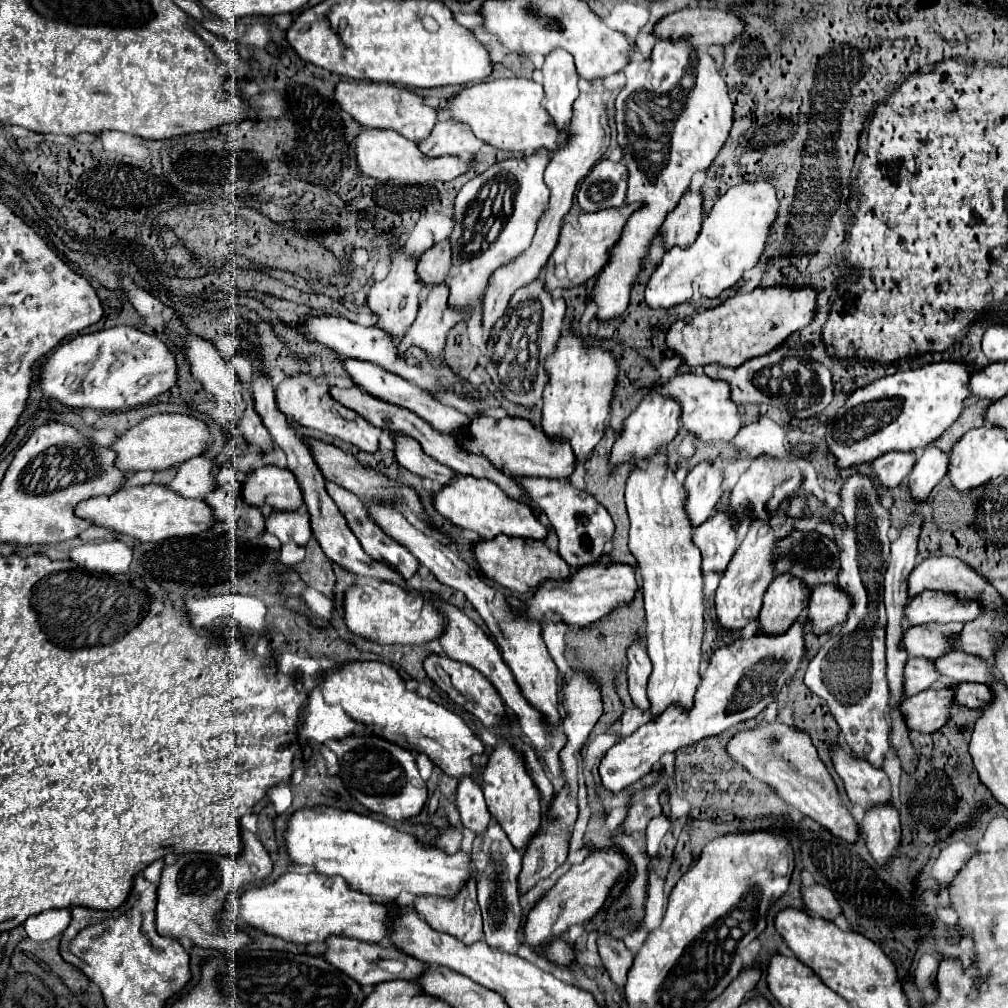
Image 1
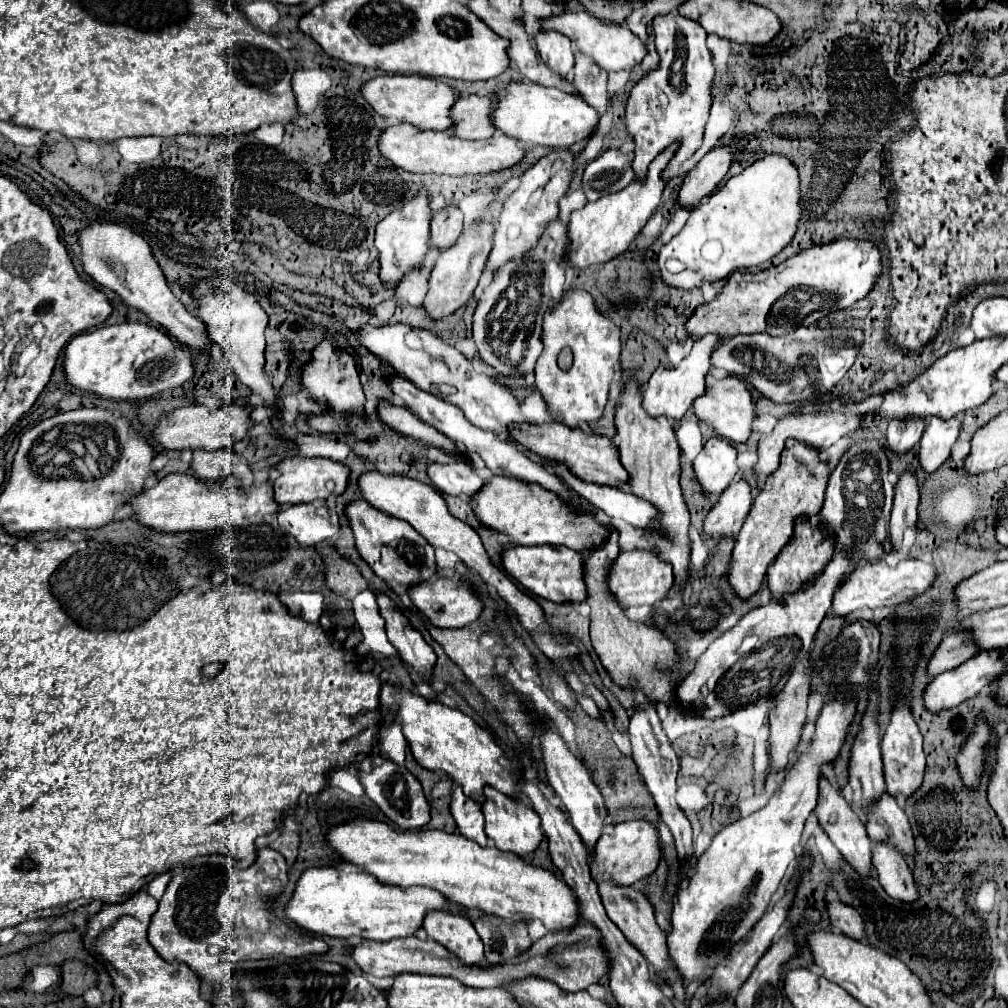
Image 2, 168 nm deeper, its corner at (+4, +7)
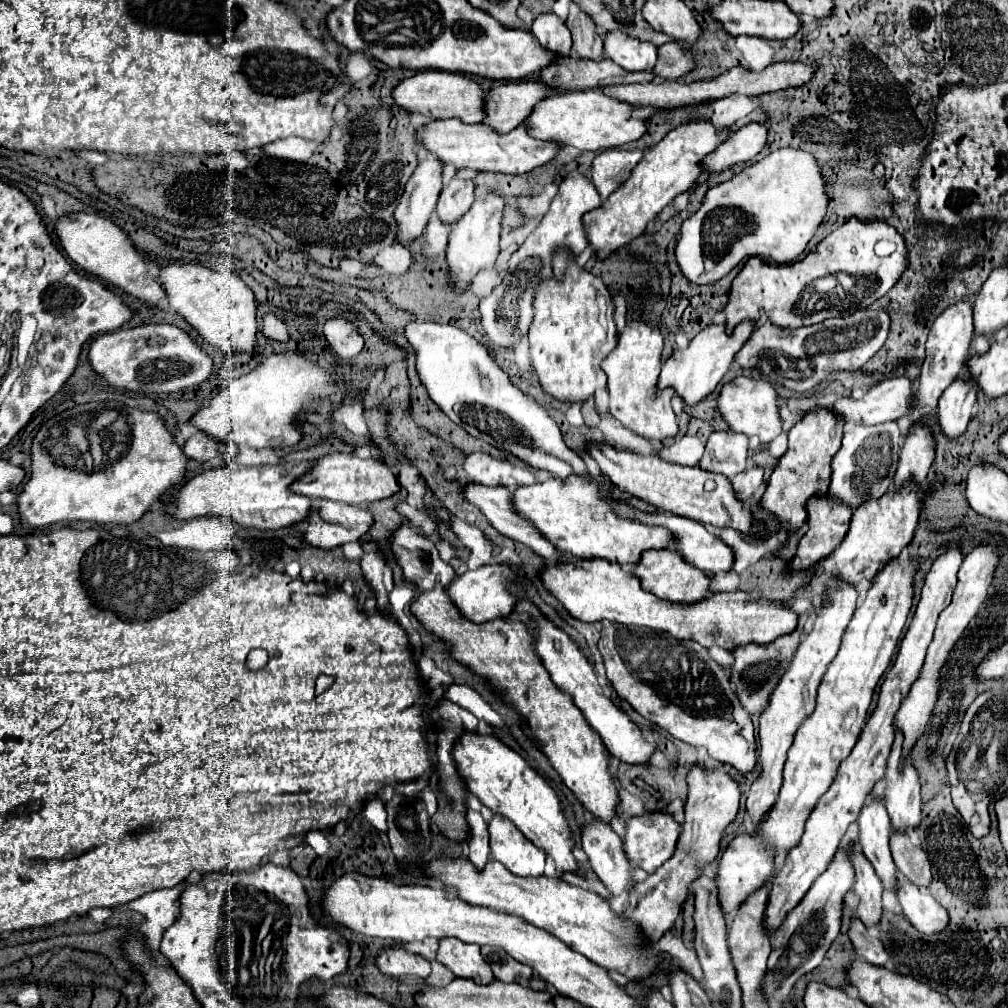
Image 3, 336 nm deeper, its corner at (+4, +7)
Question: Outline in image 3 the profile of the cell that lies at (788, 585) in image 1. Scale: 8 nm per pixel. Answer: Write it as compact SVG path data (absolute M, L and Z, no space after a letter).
M828 494L812 496L808 500L806 508L808 508L808 532L800 540L796 558L790 562L792 570L810 570L810 568L814 568L814 564L818 560L826 558L830 552L834 552L834 548L838 548L838 544L844 540L848 526L850 526L850 518L852 518L852 508L842 504L840 500L832 500Z

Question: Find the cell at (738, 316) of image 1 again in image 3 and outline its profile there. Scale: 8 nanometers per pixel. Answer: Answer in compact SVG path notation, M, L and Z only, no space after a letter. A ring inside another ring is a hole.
M850 218L844 226L828 234L818 244L818 250L812 250L806 258L798 262L770 264L762 258L750 258L744 264L742 272L732 282L730 302L724 306L726 324L732 330L736 324L744 320L758 322L762 316L766 316L772 324L778 324L782 328L800 328L824 322L826 318L834 316L850 316L856 310L866 308L874 300L882 298L900 280L906 268L908 268L908 248L904 236L896 228L888 226L880 218L876 220ZM882 238L888 238L896 244L896 250L886 258L880 258L874 252L874 246ZM836 274L854 276L856 286L834 286L826 290L814 288L816 280Z

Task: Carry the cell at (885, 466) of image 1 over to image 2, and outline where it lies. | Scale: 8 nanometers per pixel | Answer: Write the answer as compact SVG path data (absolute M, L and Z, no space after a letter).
M892 420L884 432L888 452L896 456L908 454L918 444L922 436L922 428L924 428L922 420L910 420L910 424L906 424L906 420L900 420L900 422Z

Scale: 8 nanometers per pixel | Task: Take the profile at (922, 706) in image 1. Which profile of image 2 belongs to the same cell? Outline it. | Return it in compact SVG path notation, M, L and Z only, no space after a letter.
M986 650L986 652L980 652L976 654L974 658L966 660L964 664L960 664L958 668L950 670L950 672L944 672L940 676L936 676L924 690L922 694L922 700L924 700L924 708L928 712L942 712L942 710L948 710L948 708L954 708L958 704L962 704L964 700L968 700L970 696L976 696L982 688L990 686L990 680L994 680L994 676L1006 672L1006 668L1002 668L1002 664L998 664L998 656L994 656L994 650Z

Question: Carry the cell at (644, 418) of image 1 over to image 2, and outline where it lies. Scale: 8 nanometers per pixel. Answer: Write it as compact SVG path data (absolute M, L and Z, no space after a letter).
M706 334L698 340L694 340L690 356L684 358L678 366L662 366L660 364L656 368L656 372L650 376L648 384L642 388L642 408L654 418L668 416L670 420L680 420L686 414L686 410L692 406L694 398L700 396L700 392L704 390L704 378L706 378L708 370L712 368L710 354L718 342L722 342L718 336Z

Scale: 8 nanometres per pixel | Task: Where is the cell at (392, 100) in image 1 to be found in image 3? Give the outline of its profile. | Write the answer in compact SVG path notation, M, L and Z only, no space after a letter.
M418 72L416 76L406 78L394 88L394 100L408 112L420 112L430 120L460 118L468 124L478 124L486 118L486 90L482 88L482 84L454 72Z

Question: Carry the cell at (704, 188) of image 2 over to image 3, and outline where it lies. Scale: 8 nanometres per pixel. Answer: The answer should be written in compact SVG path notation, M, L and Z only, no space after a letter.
M750 122L730 134L710 156L704 160L704 170L718 174L738 162L752 160L764 146L768 138L768 128L762 122Z

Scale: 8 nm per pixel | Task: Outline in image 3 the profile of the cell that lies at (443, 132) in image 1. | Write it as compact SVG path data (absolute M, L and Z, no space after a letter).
M540 80L500 84L488 92L486 122L492 128L498 128L498 132L510 132L532 114L540 100L546 100L552 94L556 94L556 90Z

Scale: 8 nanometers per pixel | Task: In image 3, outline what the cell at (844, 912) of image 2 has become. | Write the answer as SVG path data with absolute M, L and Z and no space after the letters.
M858 918L852 920L852 928L848 934L850 934L850 940L860 958L864 958L872 966L886 966L888 954L886 954L882 942L878 938L874 938Z

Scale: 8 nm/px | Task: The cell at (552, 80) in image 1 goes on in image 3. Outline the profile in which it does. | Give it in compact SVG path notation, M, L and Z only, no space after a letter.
M542 12L532 24L532 34L544 48L552 48L552 52L562 52L564 56L572 50L572 38L566 24L554 12Z

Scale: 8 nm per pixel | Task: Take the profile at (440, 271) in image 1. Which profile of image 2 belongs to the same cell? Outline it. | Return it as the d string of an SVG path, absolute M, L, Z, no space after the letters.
M454 206L440 210L430 224L430 244L438 250L446 250L462 232L462 212Z

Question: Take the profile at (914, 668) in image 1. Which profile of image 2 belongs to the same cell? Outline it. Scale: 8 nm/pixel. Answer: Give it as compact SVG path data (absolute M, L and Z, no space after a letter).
M946 636L942 640L942 644L932 652L930 660L928 660L928 676L938 676L942 672L954 670L958 668L962 662L970 660L976 654L974 644L966 644L966 640L962 640L962 636Z

